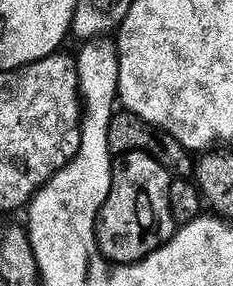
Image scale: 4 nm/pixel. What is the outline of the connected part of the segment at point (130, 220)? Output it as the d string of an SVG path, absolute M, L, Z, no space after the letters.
M126 153L114 162L111 183L102 198L103 206L98 206L95 223L95 241L108 261L115 265L136 265L170 243L177 232L169 211L172 180L167 168L147 153Z

